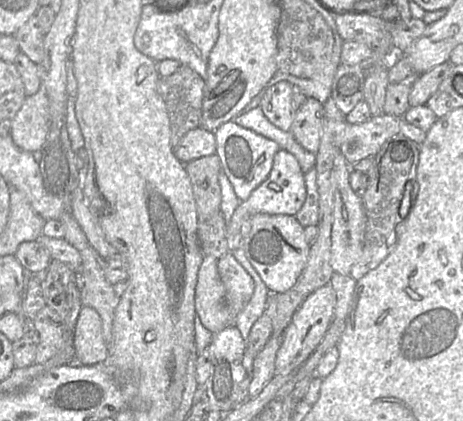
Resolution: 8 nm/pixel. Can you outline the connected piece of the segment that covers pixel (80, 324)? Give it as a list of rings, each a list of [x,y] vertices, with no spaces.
[[[82,306],[74,331],[74,359],[80,365],[100,365],[107,360],[108,347],[102,333],[99,314]]]

